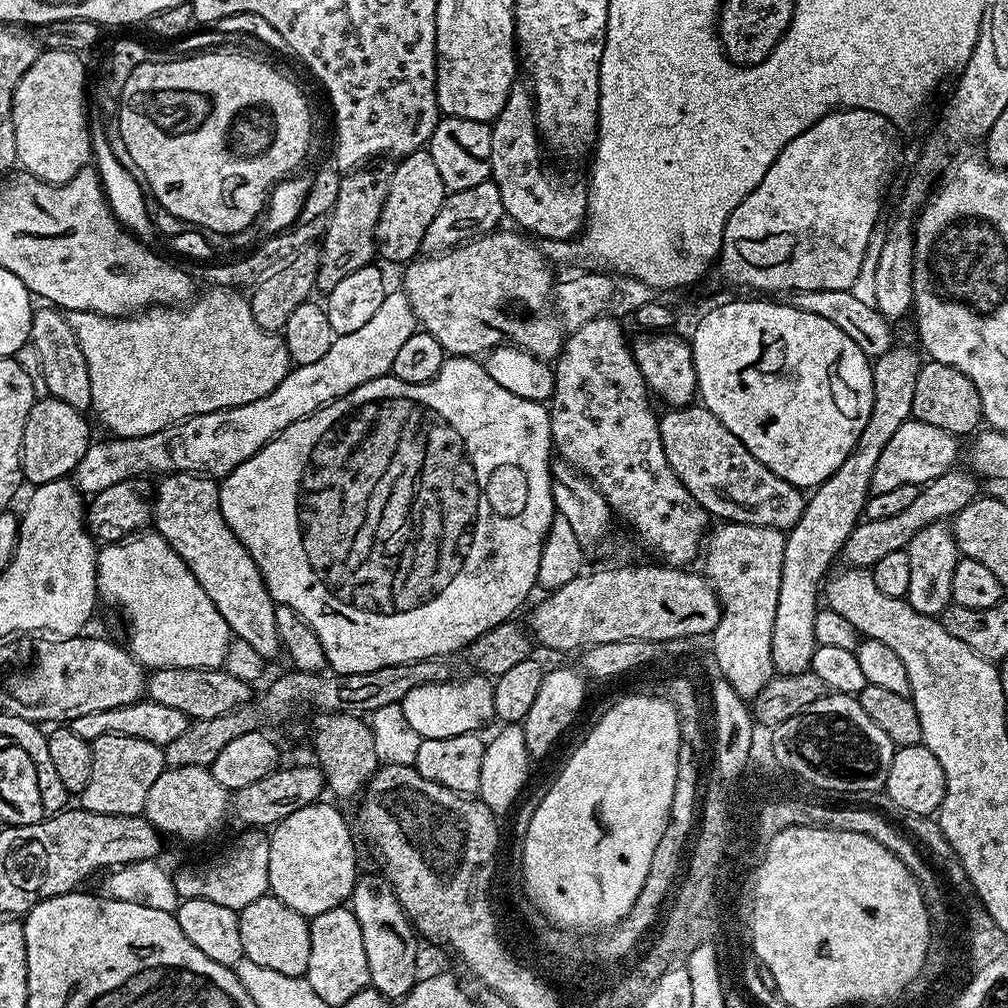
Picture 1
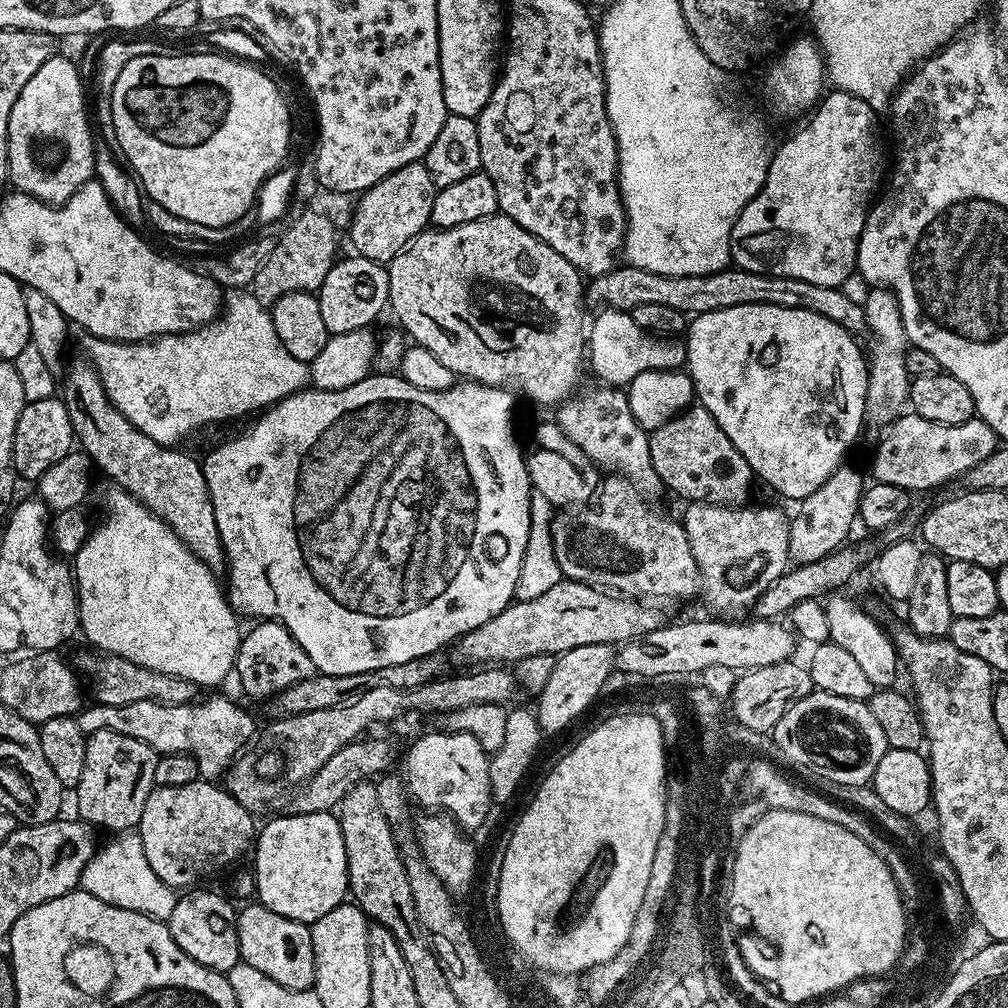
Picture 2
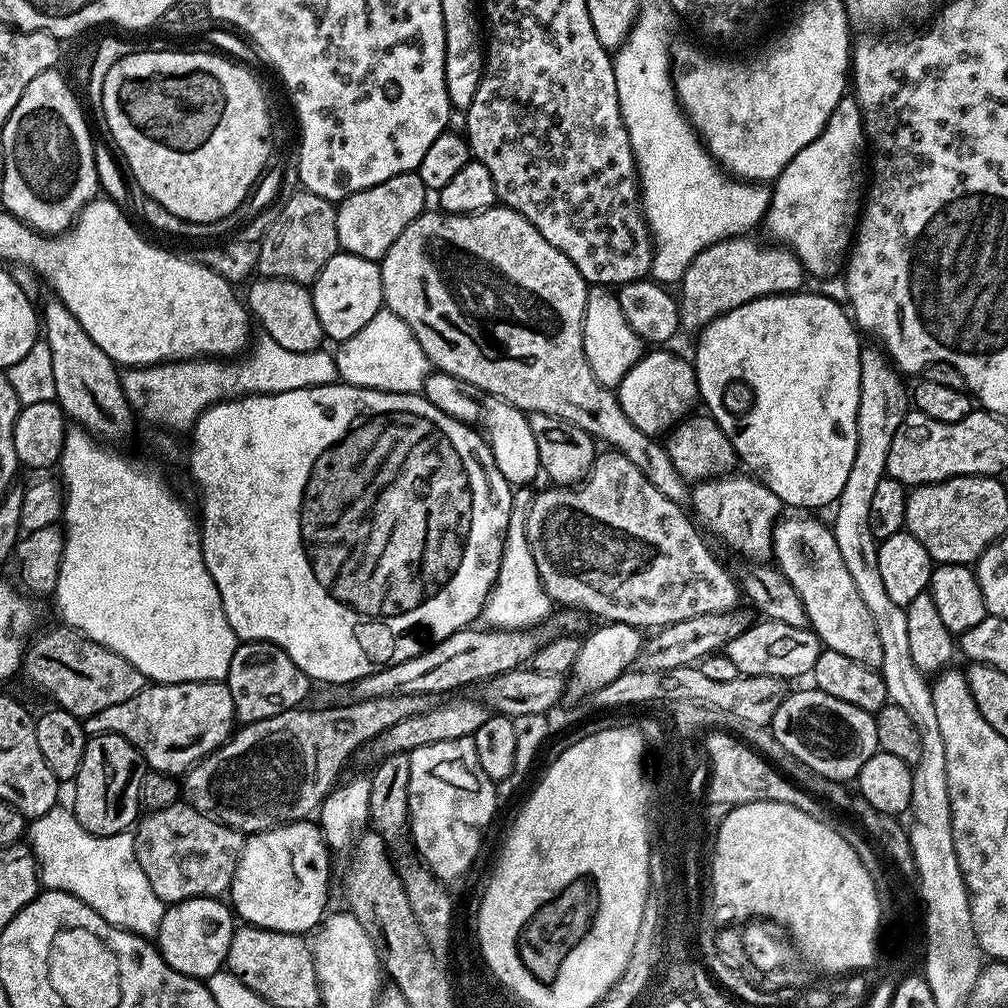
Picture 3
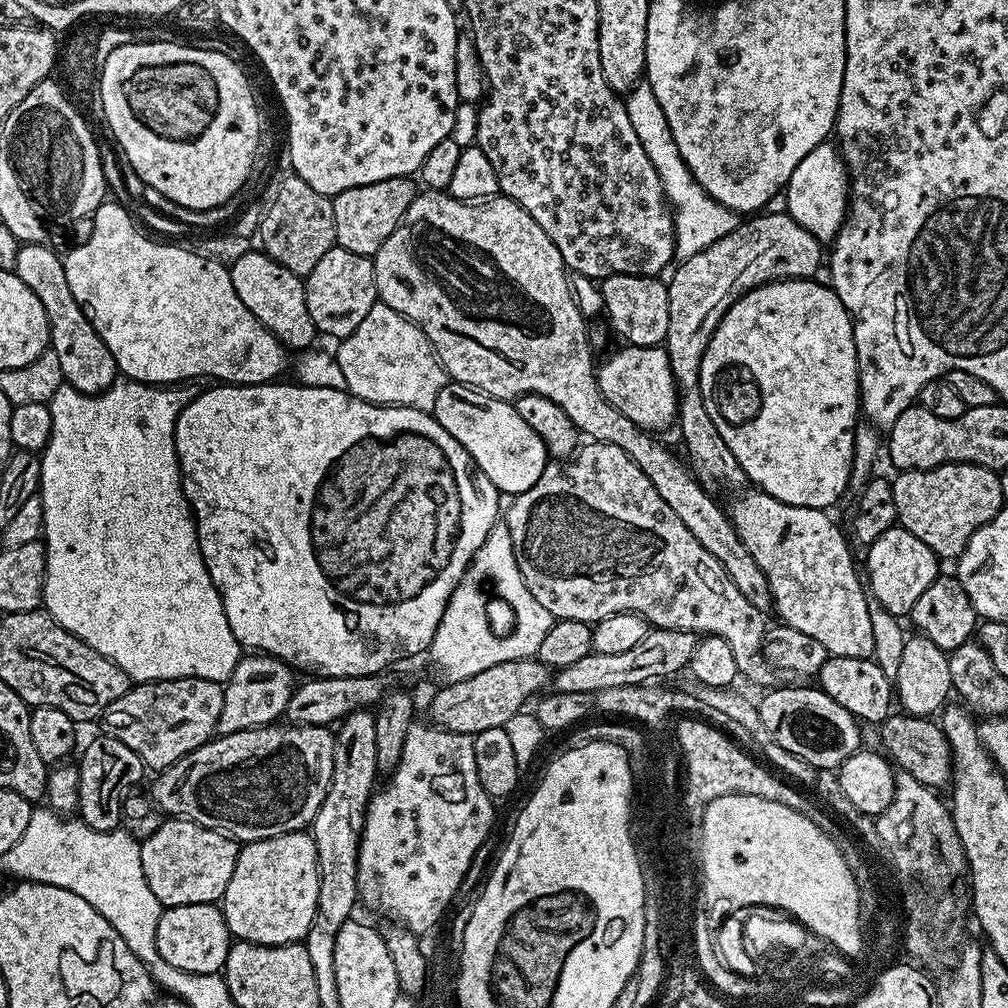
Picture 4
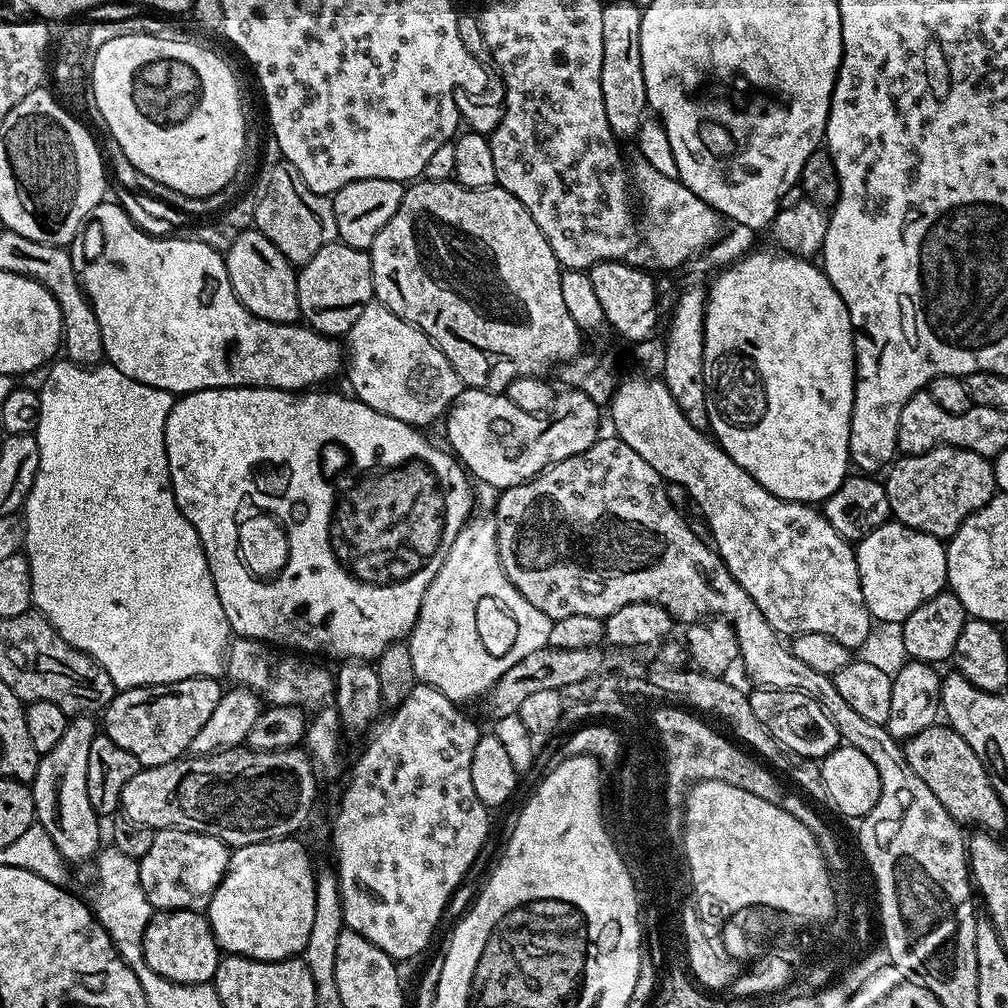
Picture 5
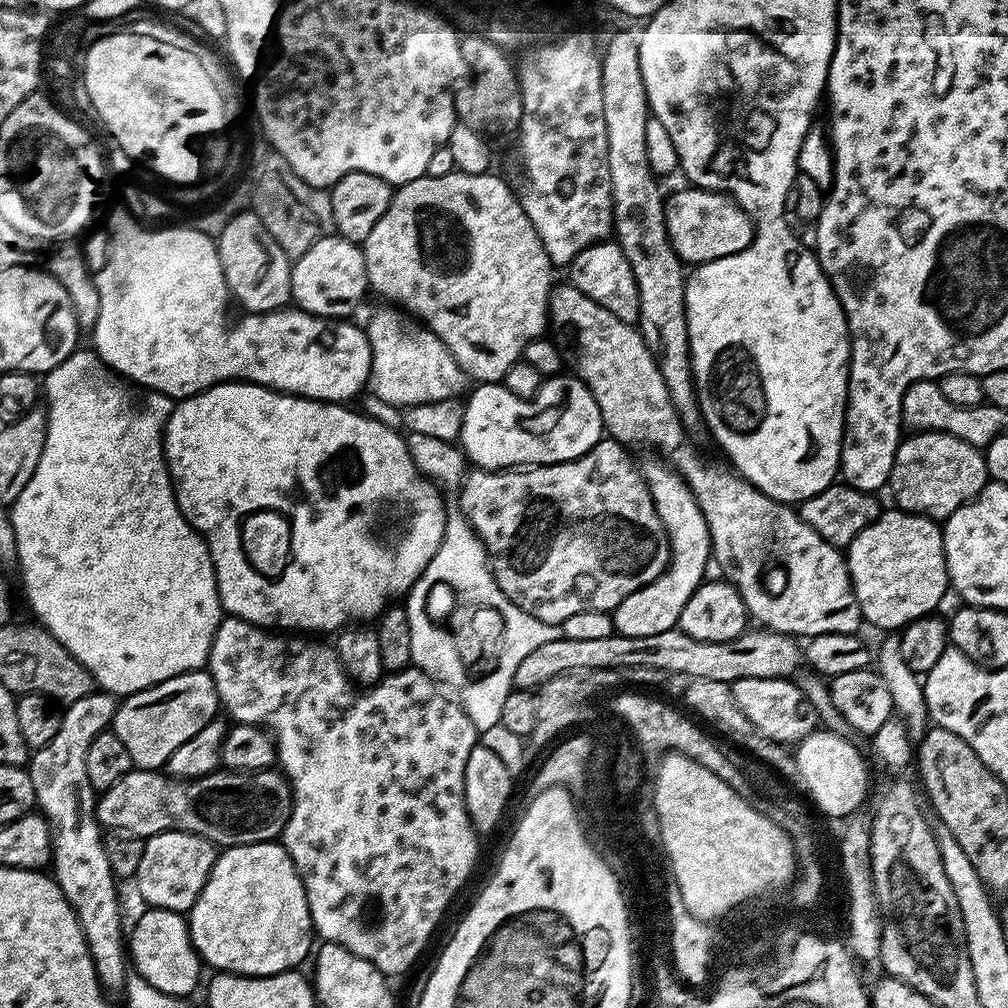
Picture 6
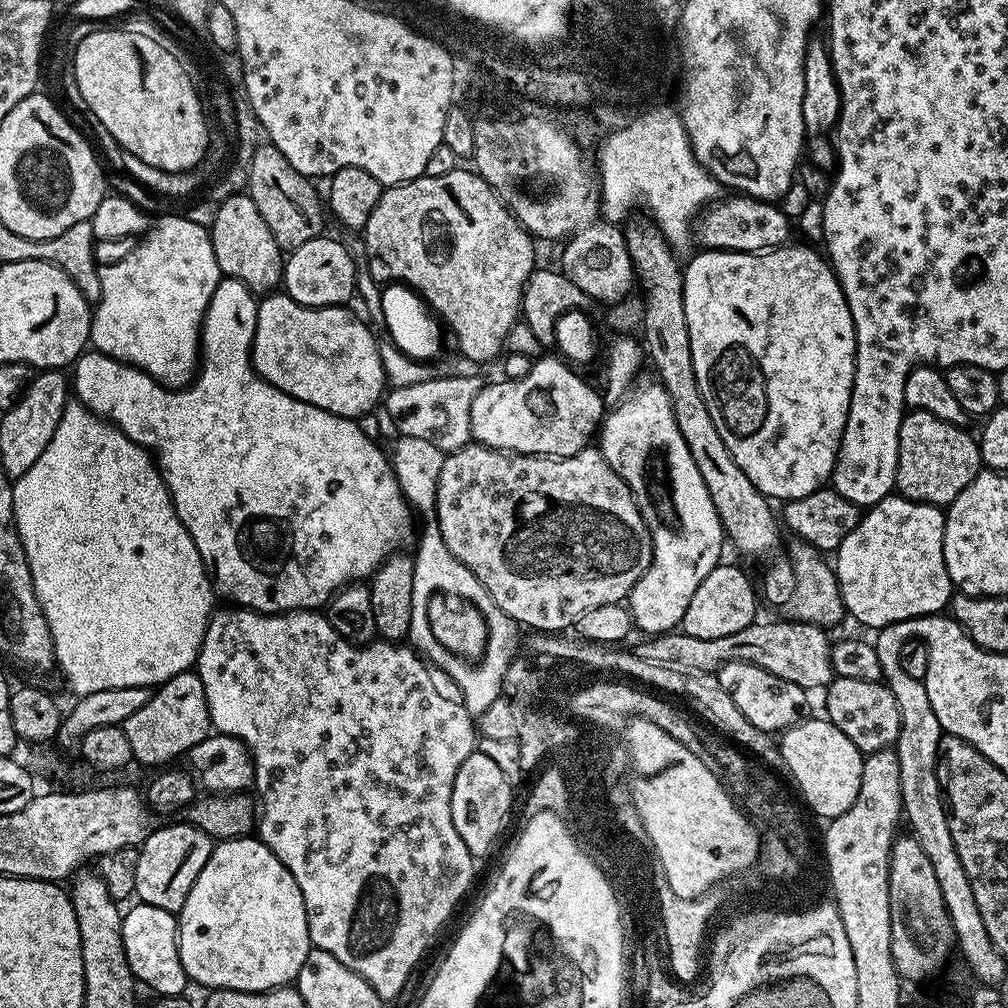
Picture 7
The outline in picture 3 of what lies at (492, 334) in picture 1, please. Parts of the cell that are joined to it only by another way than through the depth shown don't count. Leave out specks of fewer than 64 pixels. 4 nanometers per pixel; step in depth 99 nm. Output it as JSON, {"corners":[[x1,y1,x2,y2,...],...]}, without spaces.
{"corners":[[493,206,487,208,485,212,474,212,471,216,456,216,452,212,442,212,439,210,425,210,421,216,414,218,402,234,398,234,398,242,390,246,390,250,385,254,383,260,379,261,380,273,382,274,382,290,384,291,384,303,386,308,402,318,406,326,413,331,414,337,422,346,422,350,428,355,429,362,433,369,450,374,462,382,470,382,470,386,478,386,478,390,486,390,492,396,497,396,499,400,504,400,508,404,519,408,521,412,527,414,530,412,541,412,562,418,574,426,578,426,587,436,609,449,622,453,666,498,677,502,684,502,689,499,690,484,679,476,678,472,670,462,670,456,667,454,665,445,657,437,648,436,638,430,630,418,623,413,622,406,617,400,617,393,611,388,604,388,594,378,590,366,586,362,586,350,584,349,584,315,586,314,586,298,588,297,589,283,578,274,574,262,562,254,522,214,518,214,513,208,503,206]]}

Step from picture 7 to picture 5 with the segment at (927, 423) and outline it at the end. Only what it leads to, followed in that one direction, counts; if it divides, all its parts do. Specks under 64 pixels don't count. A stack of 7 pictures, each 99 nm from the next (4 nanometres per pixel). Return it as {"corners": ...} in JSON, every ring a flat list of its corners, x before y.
{"corners":[[938,446,917,456,901,455,887,469,882,483,895,523,949,541,970,514,982,510,997,495,992,460,974,450]]}

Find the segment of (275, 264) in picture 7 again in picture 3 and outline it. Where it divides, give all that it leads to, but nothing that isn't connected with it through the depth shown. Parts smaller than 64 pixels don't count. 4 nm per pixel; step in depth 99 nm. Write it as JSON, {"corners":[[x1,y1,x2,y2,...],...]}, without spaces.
{"corners":[[265,276,253,279,248,286,246,307,254,317,255,323,257,320,264,327,261,328,263,335,274,338,278,346,286,346,286,350,295,352,314,352,323,345,320,343,325,343,322,322,318,322,311,291,305,285]]}

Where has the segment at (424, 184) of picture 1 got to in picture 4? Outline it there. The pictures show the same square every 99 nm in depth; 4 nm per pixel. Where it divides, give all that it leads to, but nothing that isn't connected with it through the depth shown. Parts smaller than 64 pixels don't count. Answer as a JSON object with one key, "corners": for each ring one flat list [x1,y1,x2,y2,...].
{"corners":[[399,176,386,178,382,182,370,182,370,186,342,190,342,194,331,197,334,206,334,230,337,245,350,250,350,254,375,257,382,242,386,242,390,234,394,234,406,210,410,210,410,202,414,202,417,194,417,181,406,176]]}

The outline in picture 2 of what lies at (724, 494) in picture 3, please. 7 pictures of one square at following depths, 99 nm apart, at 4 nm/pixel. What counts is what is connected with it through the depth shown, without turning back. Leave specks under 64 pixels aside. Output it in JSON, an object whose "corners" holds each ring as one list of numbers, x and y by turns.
{"corners":[[691,502,682,515,684,533,700,572,702,598,714,611,711,613,724,618,747,613,790,566,791,517,778,508,752,505]]}

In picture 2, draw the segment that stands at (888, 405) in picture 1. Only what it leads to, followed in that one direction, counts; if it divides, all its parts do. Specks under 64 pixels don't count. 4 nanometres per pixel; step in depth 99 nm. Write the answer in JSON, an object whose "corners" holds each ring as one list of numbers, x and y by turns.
{"corners":[[848,462,841,464,837,472,832,474,818,490,814,490,814,494,799,501,800,513,791,517,792,525,790,526,789,554,793,565,810,564,826,558,831,552,841,547,847,541,844,539,851,534,852,523,855,525,860,515,860,499,866,487,866,476,864,480,863,474,858,469,851,468,850,464]]}

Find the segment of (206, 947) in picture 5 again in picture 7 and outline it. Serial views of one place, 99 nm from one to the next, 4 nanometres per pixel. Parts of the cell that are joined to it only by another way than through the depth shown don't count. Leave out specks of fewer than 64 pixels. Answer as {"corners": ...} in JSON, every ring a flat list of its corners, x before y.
{"corners":[[139,902,133,905,122,916,122,946,126,950,126,962,130,962,132,975,143,987,145,984,150,991,156,992,152,994,157,997,184,996,184,987,189,987,190,981,180,957,177,917,166,910,158,910,158,906]]}

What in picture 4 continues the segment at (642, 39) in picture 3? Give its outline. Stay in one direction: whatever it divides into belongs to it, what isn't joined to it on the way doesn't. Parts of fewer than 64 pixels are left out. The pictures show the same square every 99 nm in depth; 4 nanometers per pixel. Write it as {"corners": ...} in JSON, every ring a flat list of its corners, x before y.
{"corners":[[647,82,637,84,627,93,626,103,630,114,630,126,634,126,634,134,638,134,638,142,642,142,646,158,650,158,654,170,658,170,658,178,664,187,664,196,674,209,675,259,681,262,693,258,694,254,706,250,712,243,718,242,736,228,737,213,717,202,690,174,682,154,678,154,678,146,672,140,672,131,666,122,666,114,662,114,662,106,658,106,658,98,654,98,654,90]]}

